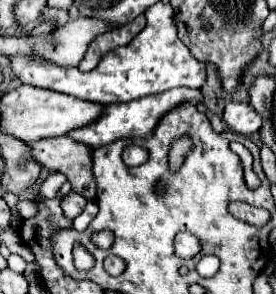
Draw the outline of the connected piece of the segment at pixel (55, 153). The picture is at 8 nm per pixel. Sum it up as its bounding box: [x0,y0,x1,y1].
[31,135,97,201]

